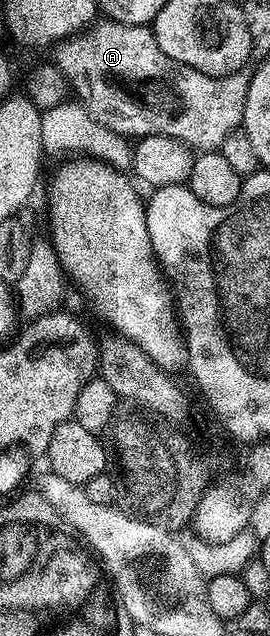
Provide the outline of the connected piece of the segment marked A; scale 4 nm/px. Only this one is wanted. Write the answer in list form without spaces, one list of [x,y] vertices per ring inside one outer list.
[[[109,18],[101,22],[65,41],[57,49],[56,59],[57,67],[68,78],[73,95],[90,111],[93,120],[98,120],[108,126],[108,130],[119,132],[127,138],[164,134],[198,152],[221,149],[224,138],[228,138],[230,132],[239,131],[244,114],[244,98],[248,96],[250,85],[249,71],[233,72],[227,76],[200,74],[200,70],[192,70],[192,66],[184,66],[168,58],[168,54],[164,54],[156,42],[153,27],[145,24],[117,24]]]

